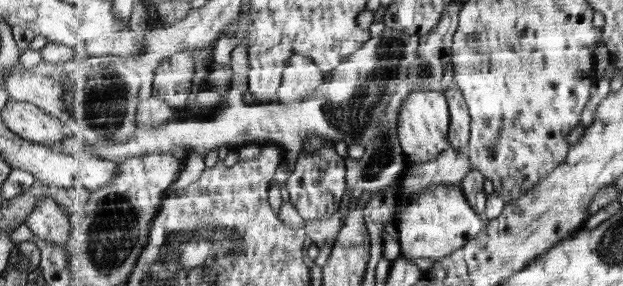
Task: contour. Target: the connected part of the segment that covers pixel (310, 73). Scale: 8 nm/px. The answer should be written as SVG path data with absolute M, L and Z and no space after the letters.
M293 56L284 69L278 101L292 103L306 100L327 78L327 72L310 56Z

